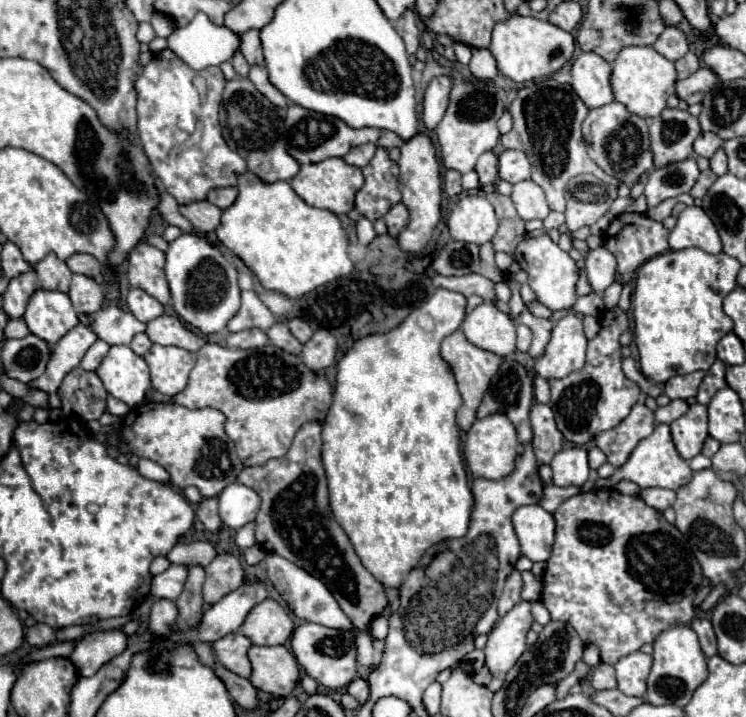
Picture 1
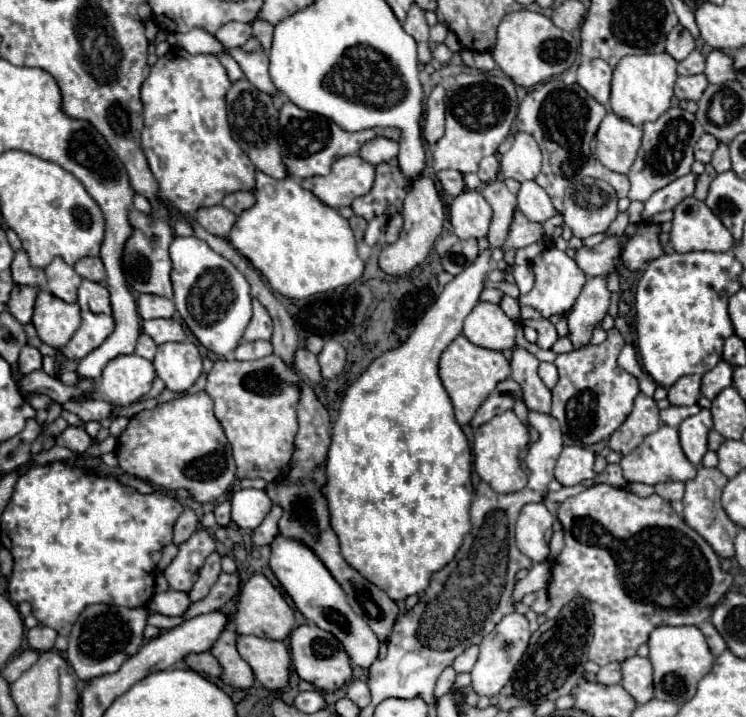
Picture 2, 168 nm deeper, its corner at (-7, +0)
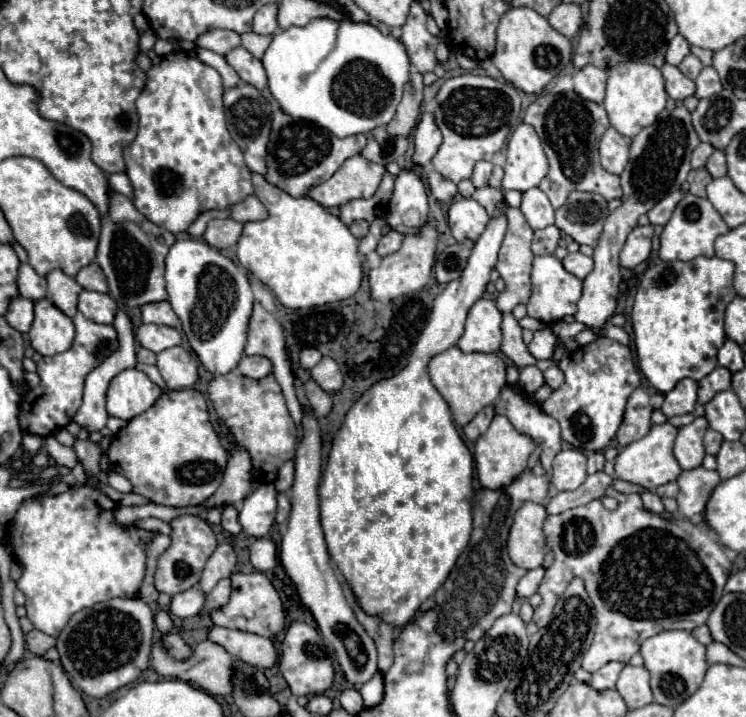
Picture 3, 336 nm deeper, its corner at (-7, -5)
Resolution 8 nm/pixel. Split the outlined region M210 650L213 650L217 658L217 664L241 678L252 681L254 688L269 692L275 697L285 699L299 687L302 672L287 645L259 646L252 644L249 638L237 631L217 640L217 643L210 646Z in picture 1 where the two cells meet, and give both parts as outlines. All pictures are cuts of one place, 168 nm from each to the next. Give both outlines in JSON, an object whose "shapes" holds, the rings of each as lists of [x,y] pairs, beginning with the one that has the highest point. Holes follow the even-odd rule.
{"shapes":[[[[239,631],[226,634],[223,638],[217,640],[210,646],[215,654],[215,662],[222,665],[233,674],[241,678],[249,679],[252,673],[252,667],[248,657],[248,650],[252,645],[251,640],[241,635]]],[[[252,644],[248,657],[252,667],[248,680],[252,681],[254,688],[285,699],[299,687],[302,672],[289,646]]]]}

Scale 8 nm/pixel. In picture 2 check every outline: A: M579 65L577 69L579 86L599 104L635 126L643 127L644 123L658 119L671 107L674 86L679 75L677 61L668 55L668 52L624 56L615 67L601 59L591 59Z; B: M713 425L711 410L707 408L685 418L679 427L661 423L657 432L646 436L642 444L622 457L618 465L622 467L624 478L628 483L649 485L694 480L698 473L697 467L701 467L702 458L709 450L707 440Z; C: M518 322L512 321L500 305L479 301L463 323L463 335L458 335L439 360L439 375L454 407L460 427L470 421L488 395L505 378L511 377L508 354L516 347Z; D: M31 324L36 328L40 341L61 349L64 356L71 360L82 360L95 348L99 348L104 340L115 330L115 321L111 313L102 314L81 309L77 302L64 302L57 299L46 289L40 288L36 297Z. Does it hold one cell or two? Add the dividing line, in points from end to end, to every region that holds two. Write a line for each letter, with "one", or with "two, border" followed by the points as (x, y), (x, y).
A: two, border (613, 67), (610, 87), (608, 107)
B: two, border (679, 427), (678, 438), (681, 450), (696, 467)
C: two, border (463, 335), (482, 347), (506, 352)
D: two, border (82, 310), (78, 327), (61, 349)

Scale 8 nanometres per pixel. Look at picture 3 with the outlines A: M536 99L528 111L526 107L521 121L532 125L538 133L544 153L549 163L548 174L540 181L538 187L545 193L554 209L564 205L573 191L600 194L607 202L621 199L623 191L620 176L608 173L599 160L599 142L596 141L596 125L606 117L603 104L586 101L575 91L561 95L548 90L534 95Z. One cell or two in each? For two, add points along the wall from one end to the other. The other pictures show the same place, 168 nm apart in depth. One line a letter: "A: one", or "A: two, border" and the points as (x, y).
A: one

